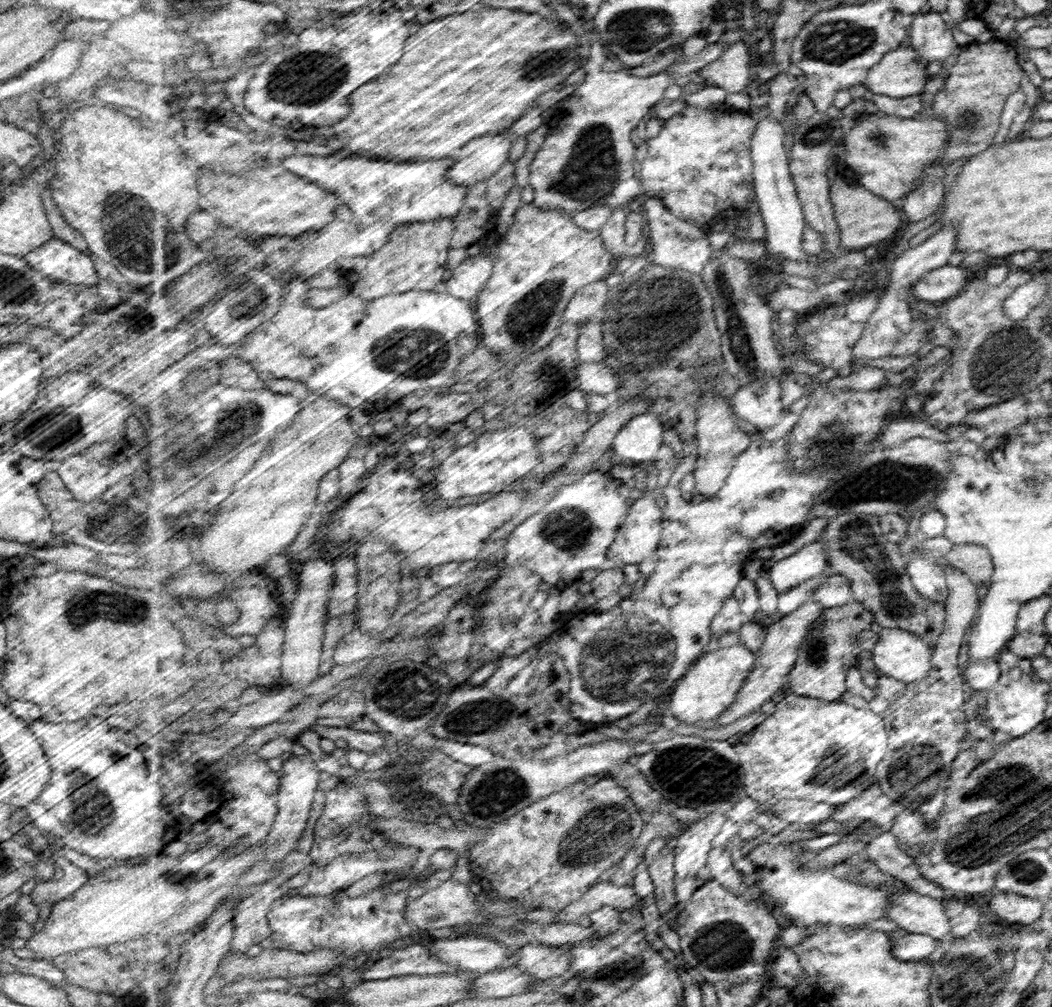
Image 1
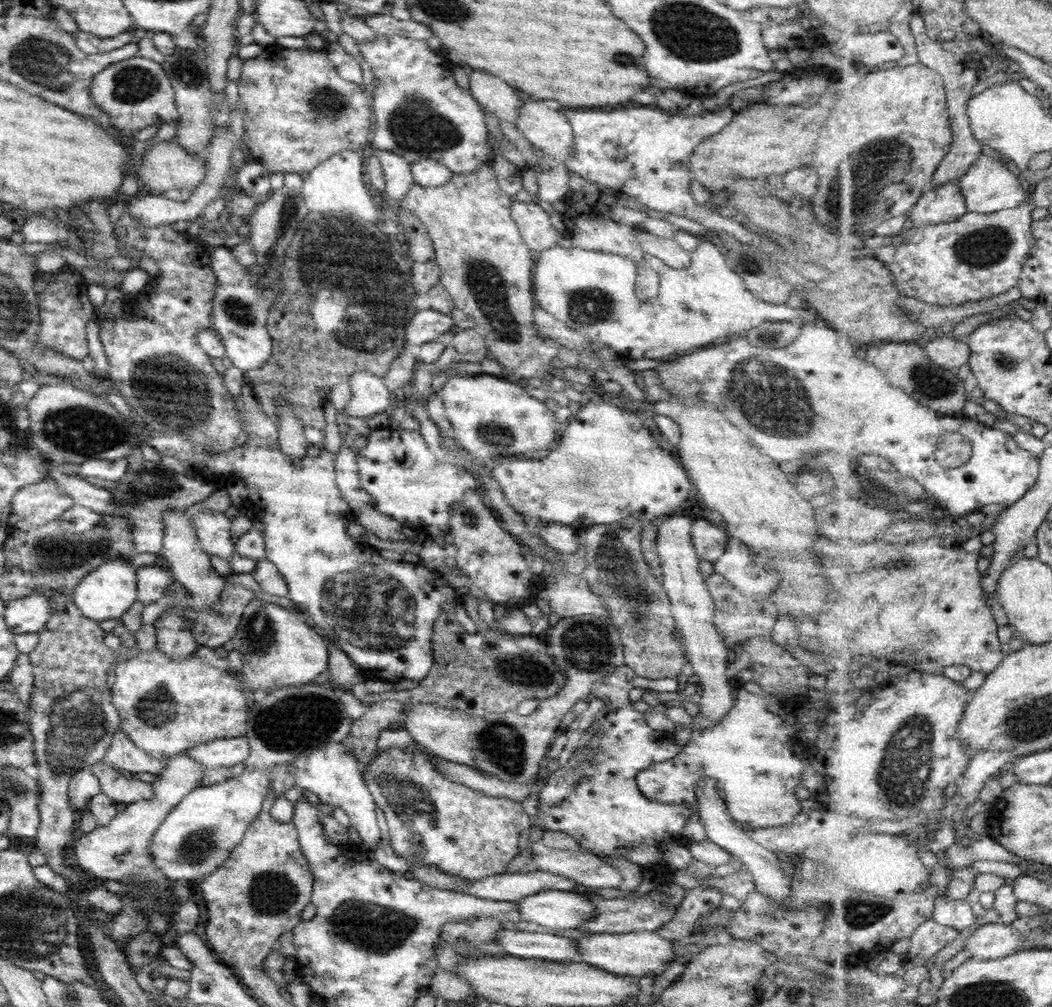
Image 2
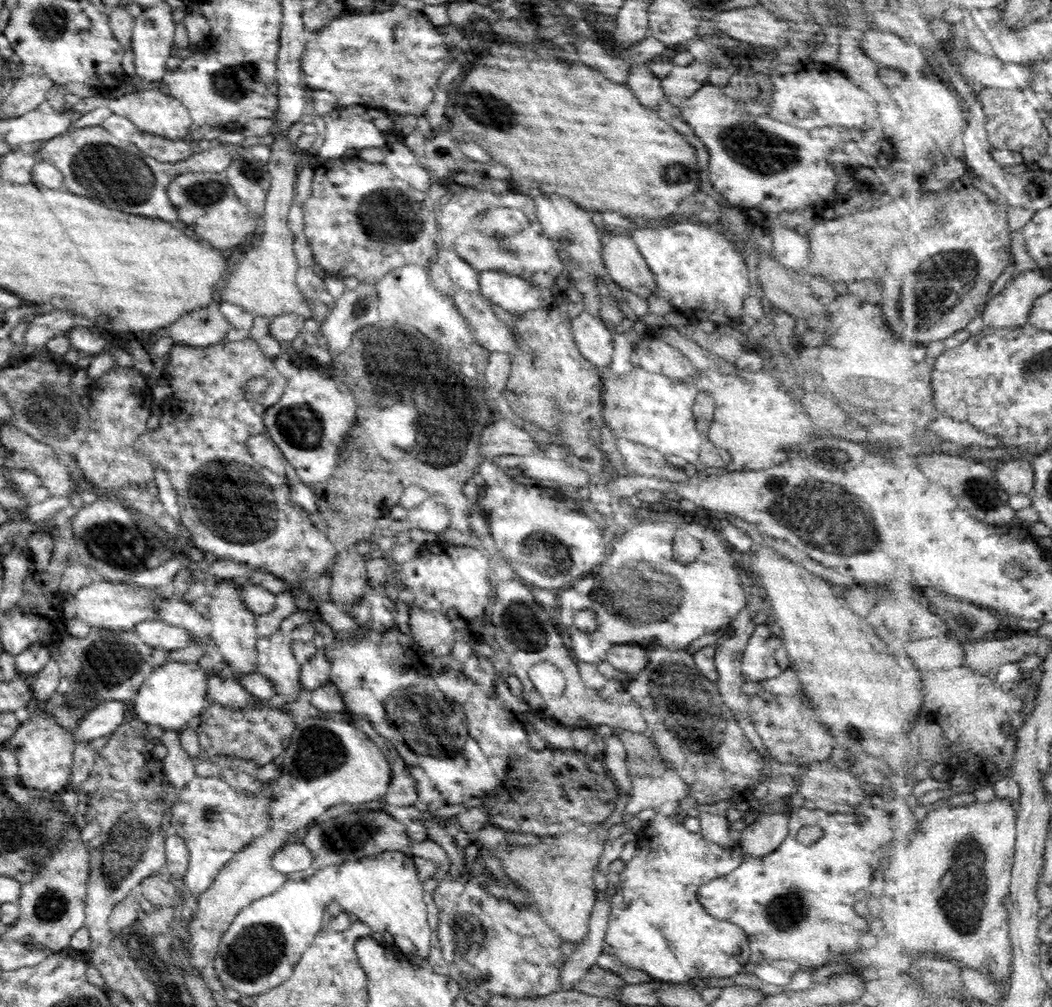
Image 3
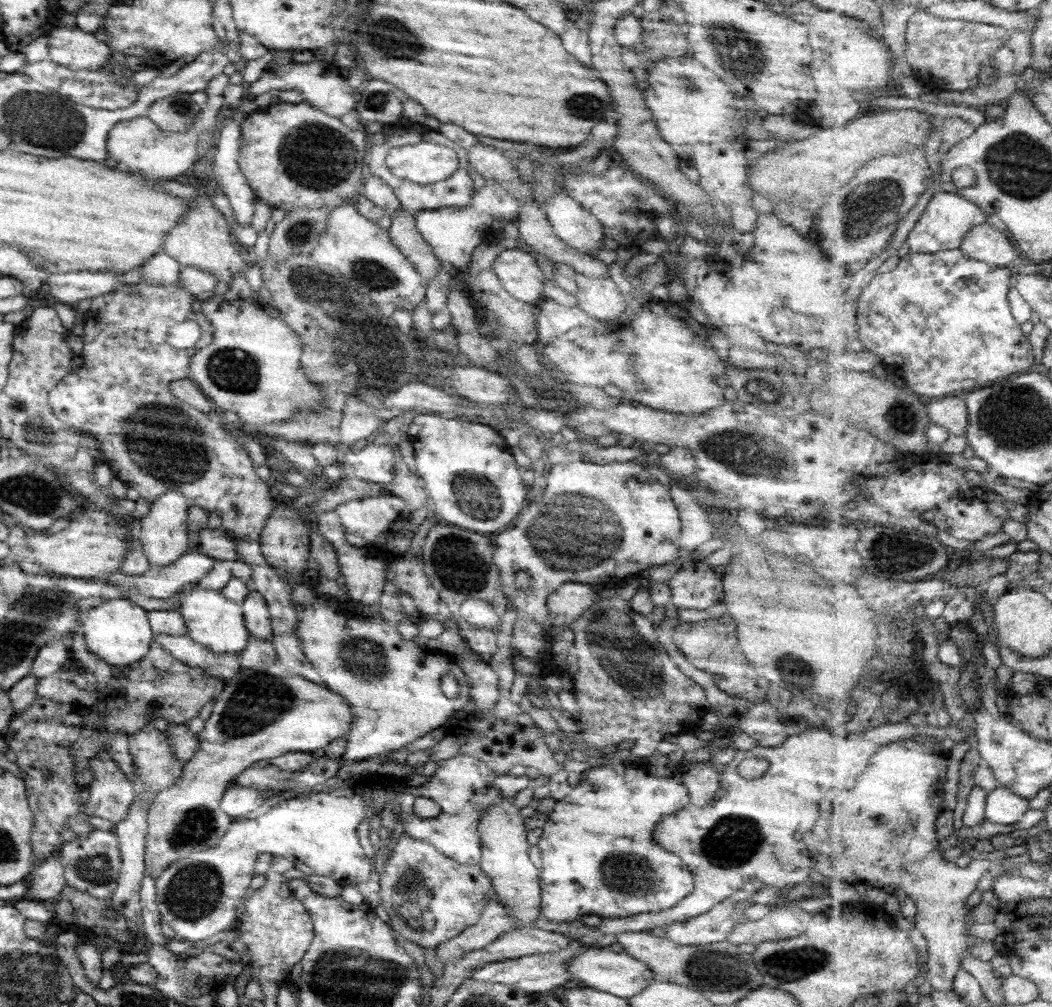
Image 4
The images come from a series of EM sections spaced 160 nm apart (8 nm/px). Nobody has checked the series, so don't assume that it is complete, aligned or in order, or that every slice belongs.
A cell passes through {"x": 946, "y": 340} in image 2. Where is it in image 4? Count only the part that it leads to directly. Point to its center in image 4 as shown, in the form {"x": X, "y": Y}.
{"x": 953, "y": 414}

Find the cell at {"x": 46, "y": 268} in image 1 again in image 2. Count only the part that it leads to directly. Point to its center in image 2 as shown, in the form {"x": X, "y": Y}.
{"x": 944, "y": 204}

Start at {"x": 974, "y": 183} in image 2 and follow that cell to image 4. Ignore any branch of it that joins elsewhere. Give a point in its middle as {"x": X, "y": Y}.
{"x": 987, "y": 244}

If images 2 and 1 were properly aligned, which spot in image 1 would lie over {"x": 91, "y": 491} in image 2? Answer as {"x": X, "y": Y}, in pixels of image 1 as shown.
{"x": 907, "y": 545}

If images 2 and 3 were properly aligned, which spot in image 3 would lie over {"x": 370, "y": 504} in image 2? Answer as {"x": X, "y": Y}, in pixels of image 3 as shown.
{"x": 429, "y": 619}

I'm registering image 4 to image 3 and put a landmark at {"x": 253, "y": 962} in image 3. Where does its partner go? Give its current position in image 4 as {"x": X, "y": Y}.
{"x": 194, "y": 907}

